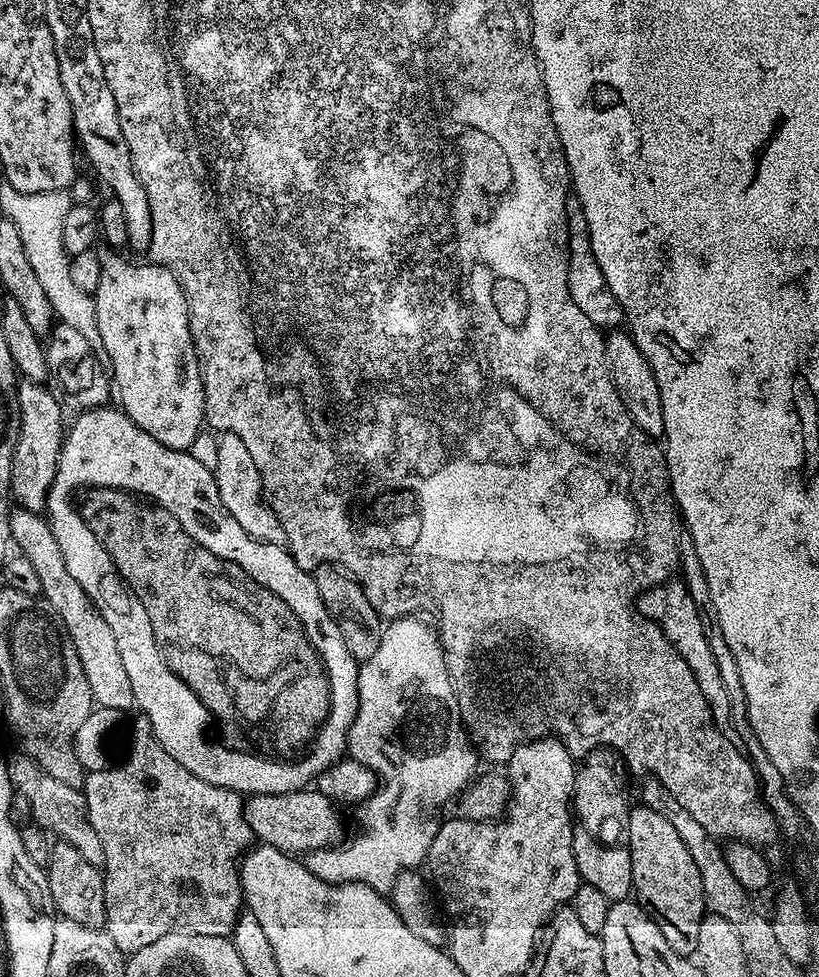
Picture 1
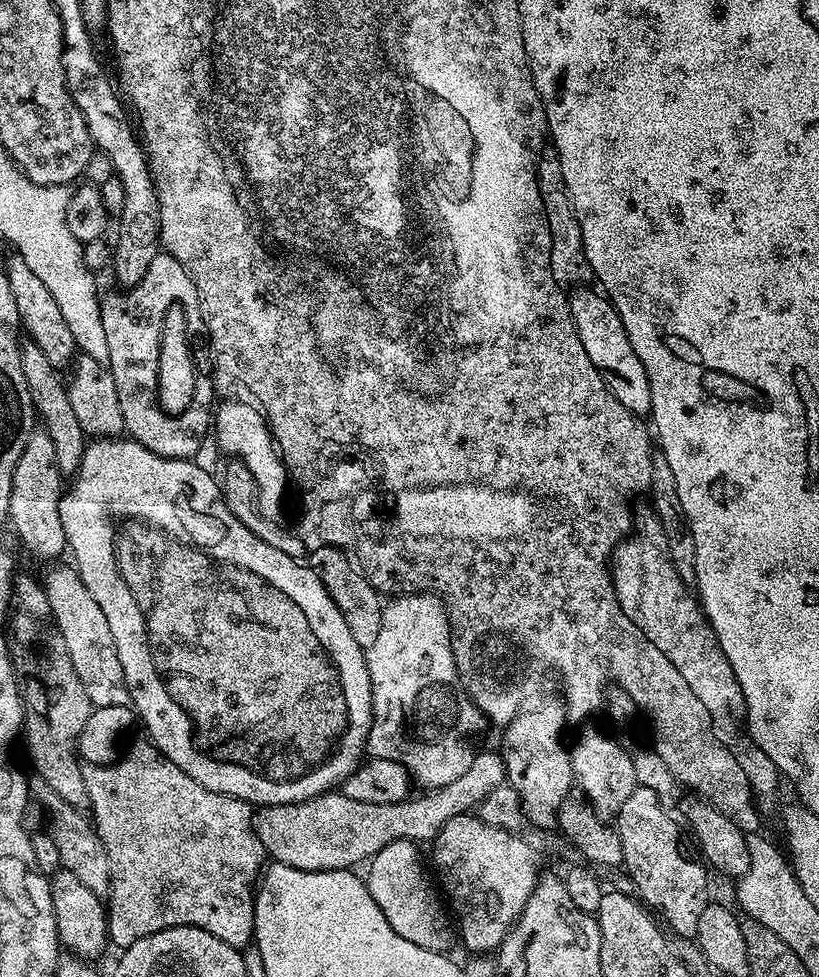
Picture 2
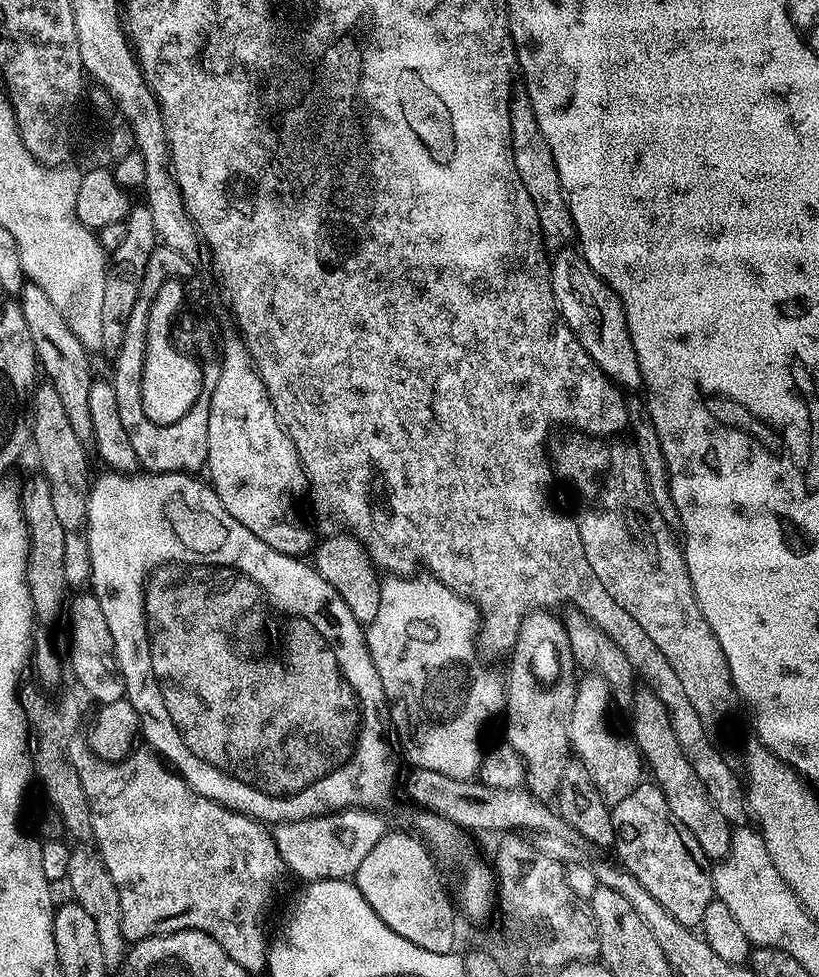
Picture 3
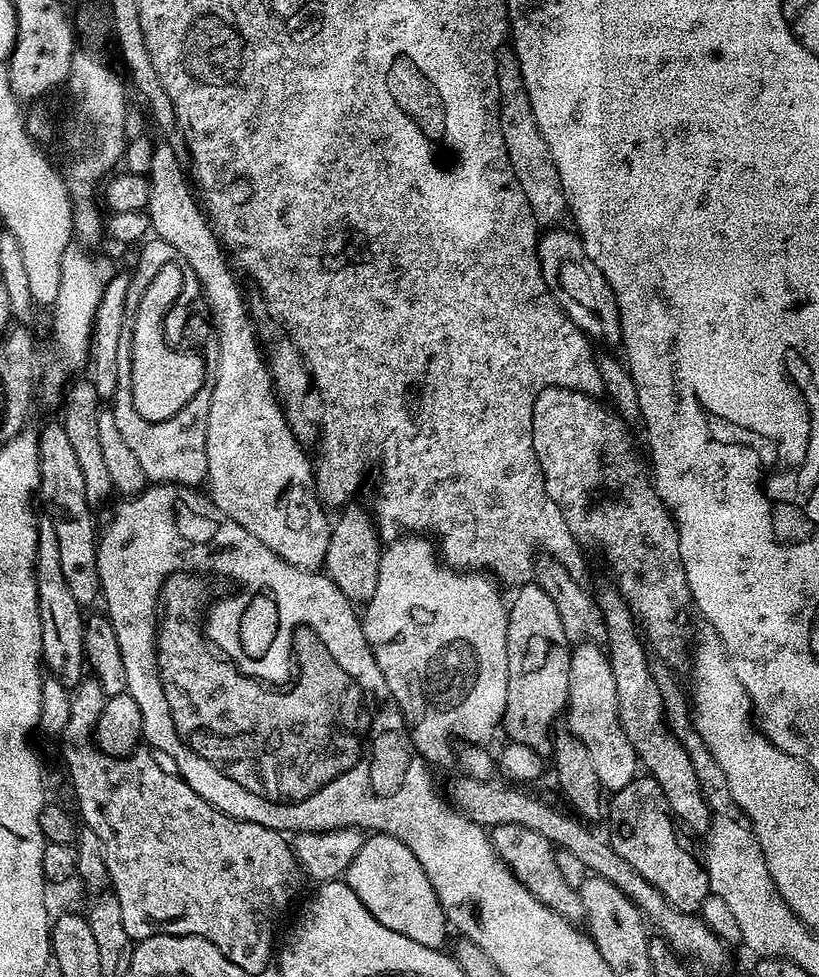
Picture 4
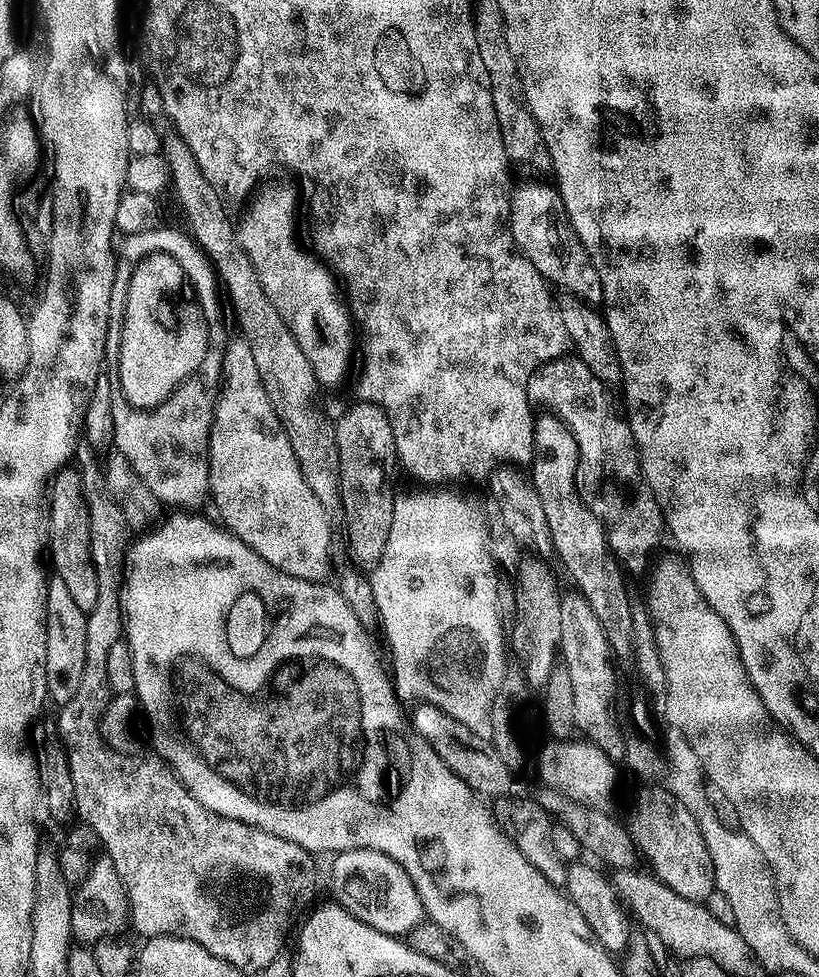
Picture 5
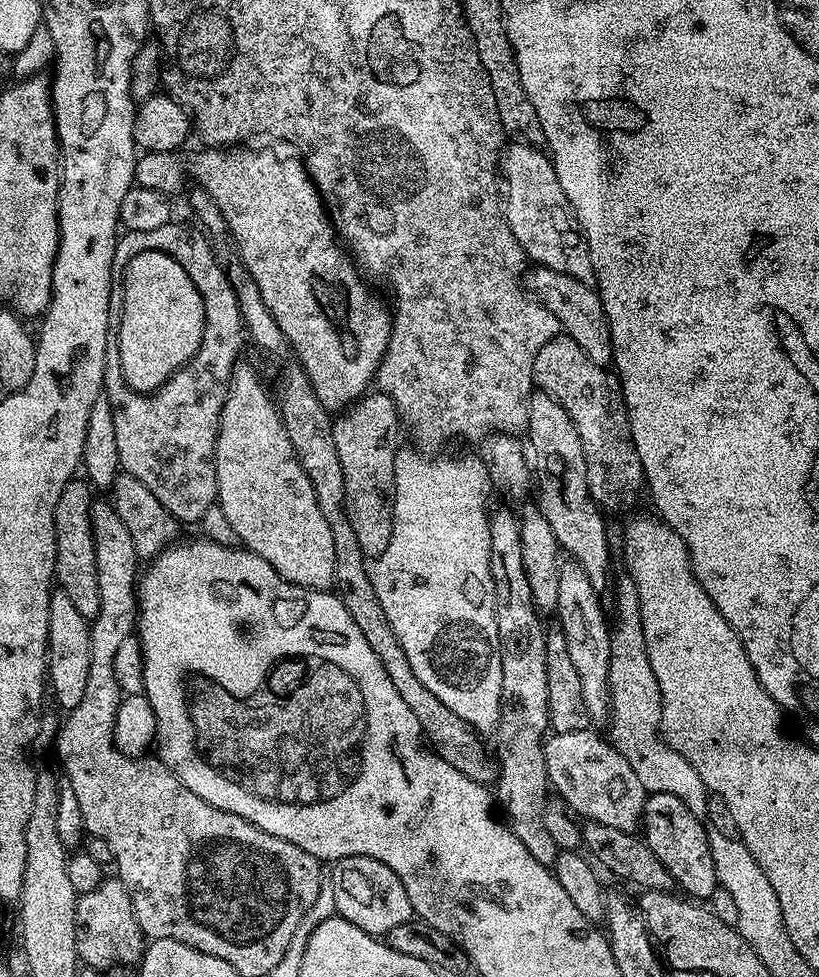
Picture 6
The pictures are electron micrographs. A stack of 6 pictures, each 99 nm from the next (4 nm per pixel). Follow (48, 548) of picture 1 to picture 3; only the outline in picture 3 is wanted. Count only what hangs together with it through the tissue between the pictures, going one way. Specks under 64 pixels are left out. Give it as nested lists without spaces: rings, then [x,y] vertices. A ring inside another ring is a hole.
[[[80,590],[75,595],[71,597],[66,608],[66,620],[68,616],[68,624],[72,627],[71,675],[72,672],[76,675],[76,680],[84,687],[85,694],[93,696],[97,705],[123,700],[126,696],[124,676],[120,672],[120,663],[116,660],[116,647],[114,638],[110,638],[106,613],[102,611],[98,598],[91,590]]]

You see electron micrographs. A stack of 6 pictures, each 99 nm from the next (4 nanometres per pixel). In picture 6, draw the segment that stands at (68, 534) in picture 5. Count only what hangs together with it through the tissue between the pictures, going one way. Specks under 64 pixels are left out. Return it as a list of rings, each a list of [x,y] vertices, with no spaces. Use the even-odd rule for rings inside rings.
[[[73,478],[62,490],[58,506],[54,510],[56,523],[56,571],[55,583],[59,591],[74,602],[74,607],[82,618],[92,621],[98,614],[98,570],[94,554],[94,534],[92,533],[92,501],[94,492],[83,479]]]

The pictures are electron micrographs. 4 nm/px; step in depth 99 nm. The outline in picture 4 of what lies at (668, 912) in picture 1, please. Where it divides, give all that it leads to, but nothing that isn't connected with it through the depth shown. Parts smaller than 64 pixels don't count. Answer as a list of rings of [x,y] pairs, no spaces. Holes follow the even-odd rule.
[[[647,774],[637,775],[630,786],[615,793],[611,800],[612,805],[606,808],[606,820],[608,816],[608,828],[612,831],[610,843],[614,850],[618,850],[618,854],[622,854],[622,858],[626,858],[626,862],[630,862],[630,866],[634,866],[634,870],[638,870],[638,874],[650,882],[650,886],[658,889],[662,898],[666,898],[666,902],[670,902],[673,908],[679,912],[699,913],[702,902],[706,902],[710,895],[708,866],[701,845],[700,848],[696,845],[697,837],[677,818],[674,810],[670,810],[670,802],[666,802],[658,782],[654,782]]]

